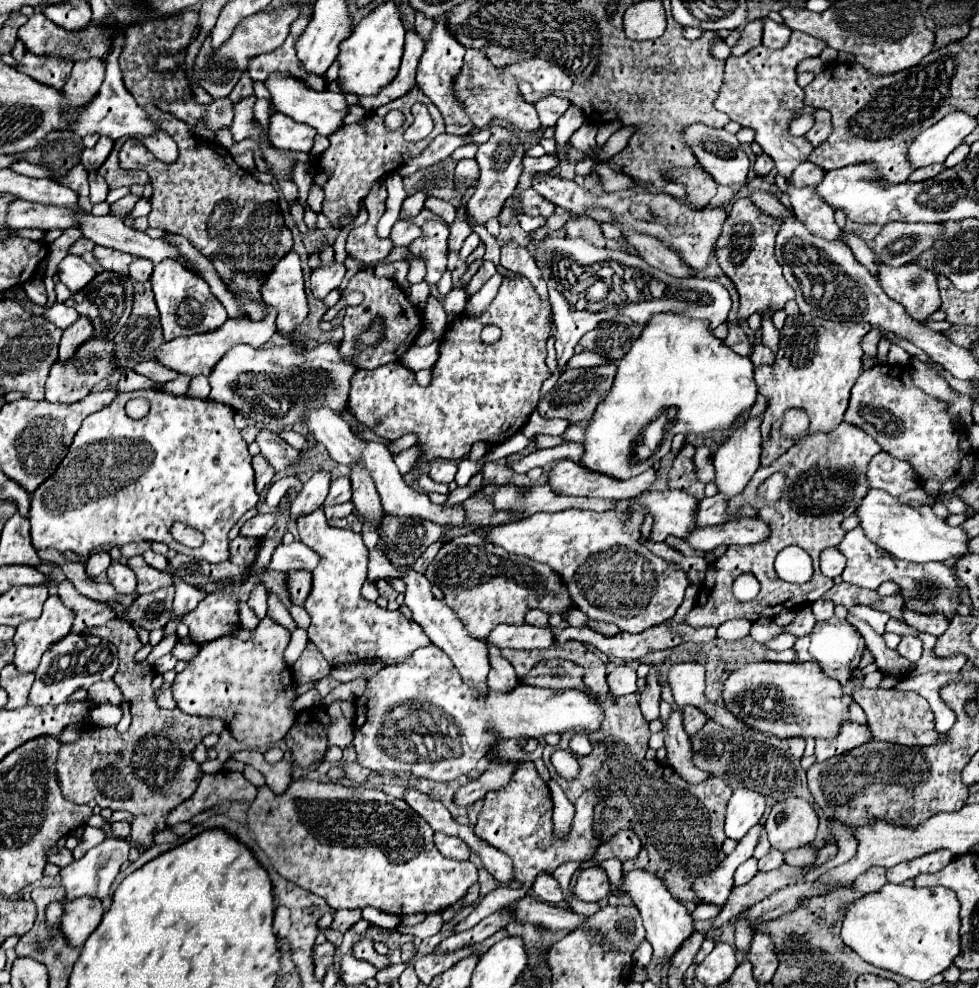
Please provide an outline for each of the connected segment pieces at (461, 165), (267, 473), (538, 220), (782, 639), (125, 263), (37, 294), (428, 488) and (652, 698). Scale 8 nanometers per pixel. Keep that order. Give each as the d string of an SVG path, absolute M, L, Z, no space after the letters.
M475 159L460 160L454 170L454 190L464 194L466 189L479 178L479 167Z
M256 454L252 458L252 466L256 472L256 492L262 492L272 482L272 476L276 474L276 470L264 460L262 454Z
M518 214L518 222L520 222L520 226L522 226L522 230L526 230L526 232L534 232L536 228L540 228L546 224L547 219L542 218L542 216L528 216L528 214Z
M778 634L778 636L772 638L770 642L766 642L764 646L766 646L768 650L776 650L776 652L780 652L780 650L788 650L788 648L792 648L794 642L796 642L796 638L794 638L792 634Z
M100 245L95 246L93 254L104 271L120 272L123 276L128 276L129 265L132 262L130 254Z
M40 278L28 280L28 284L24 284L24 286L26 286L26 294L28 294L28 298L30 298L32 302L36 302L36 304L40 304L40 306L46 304L48 296L46 296L46 288L44 288L44 280L40 280Z
M428 474L419 475L417 478L418 487L425 493L437 492L440 494L450 494L447 484L434 482Z
M650 668L650 674L648 674L646 680L648 680L646 690L640 694L640 710L642 710L644 720L652 722L652 720L660 718L660 714L658 714L660 684L658 684L658 678L656 678L656 668Z

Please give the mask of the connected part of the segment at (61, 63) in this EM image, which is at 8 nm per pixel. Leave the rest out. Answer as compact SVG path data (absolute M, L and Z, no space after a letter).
M30 52L24 54L20 62L16 62L16 70L24 72L26 76L32 76L40 84L50 84L56 90L62 90L68 82L72 64L62 58L52 56L32 56Z

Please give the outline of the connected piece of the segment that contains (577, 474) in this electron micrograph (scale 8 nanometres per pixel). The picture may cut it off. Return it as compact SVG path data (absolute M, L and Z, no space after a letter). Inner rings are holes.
M560 460L548 470L548 484L556 496L600 496L600 498L634 498L656 480L654 468L630 480L614 480L598 472L588 472L572 460Z

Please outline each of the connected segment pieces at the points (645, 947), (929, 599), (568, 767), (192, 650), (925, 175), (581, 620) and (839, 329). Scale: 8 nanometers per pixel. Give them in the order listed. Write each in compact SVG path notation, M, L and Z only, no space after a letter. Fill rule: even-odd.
M642 940L632 956L634 956L634 966L642 966L644 968L652 958L652 946L646 940Z
M860 526L846 532L844 540L838 544L838 550L848 558L848 564L842 572L842 578L846 582L856 584L860 588L876 590L882 582L890 580L900 586L900 596L904 600L904 608L926 614L926 616L944 614L944 616L948 616L948 620L952 620L952 616L956 616L956 608L958 608L960 596L962 596L962 586L956 578L954 568L950 568L942 562L912 564L906 560L896 560L894 556L890 556L888 552L884 552L882 548L872 544L872 540L868 540L864 536L864 530Z
M557 751L551 756L551 762L558 774L566 780L573 780L579 773L579 764L576 757L570 752Z
M178 642L176 648L172 650L172 654L174 654L178 660L190 664L190 662L194 660L194 656L198 654L198 648L196 648L196 644L182 644L182 642Z
M932 164L932 166L926 166L926 168L918 168L918 170L914 170L914 172L910 174L908 180L910 180L910 182L924 182L924 180L940 174L942 170L944 170L944 164Z
M574 606L572 612L564 614L564 618L566 618L572 626L576 626L576 628L586 628L586 622L588 622L588 616L586 616L584 612L580 612L578 606Z
M800 314L798 318L786 318L780 334L780 348L772 366L760 366L754 372L758 392L766 396L768 410L764 412L762 430L762 466L772 464L784 454L796 440L780 432L784 412L800 408L808 414L810 426L806 434L832 432L842 420L848 408L850 388L862 372L862 348L860 340L872 326L850 322L826 322Z

